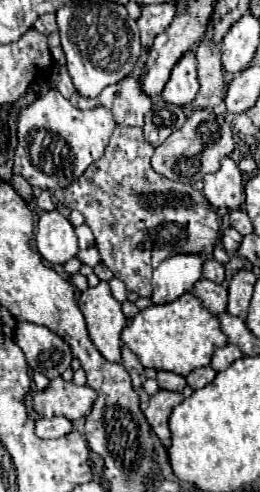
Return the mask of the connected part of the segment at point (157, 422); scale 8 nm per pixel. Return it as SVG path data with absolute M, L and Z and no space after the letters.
M159 390L157 394L153 394L149 398L149 404L145 408L145 418L151 426L151 430L165 442L169 440L169 424L167 418L171 414L171 410L183 402L183 394L181 392L171 392L171 390Z

